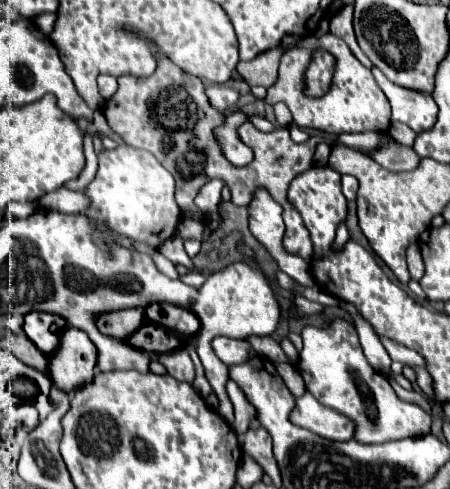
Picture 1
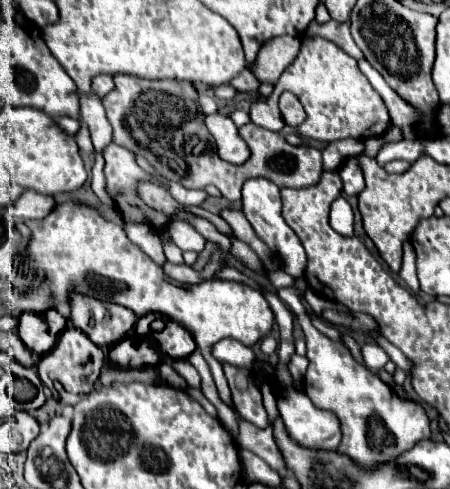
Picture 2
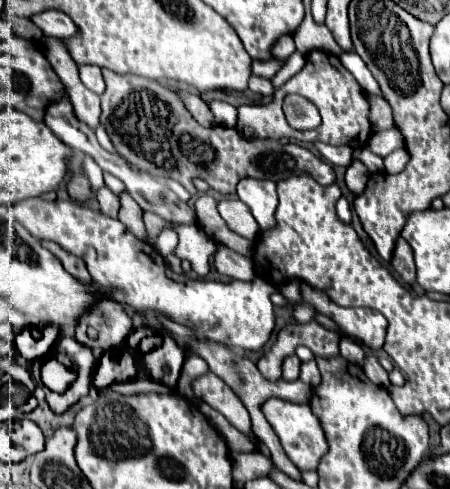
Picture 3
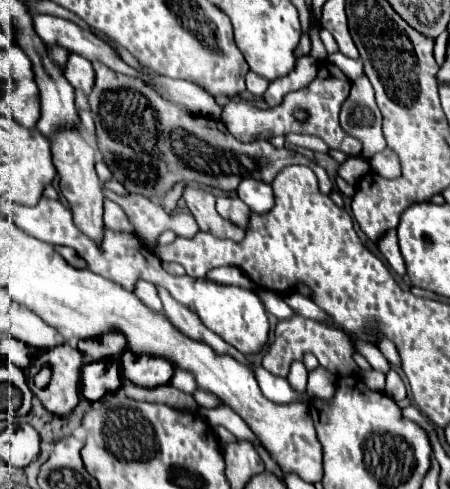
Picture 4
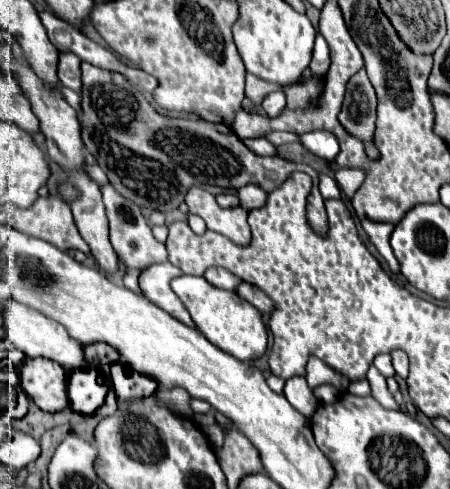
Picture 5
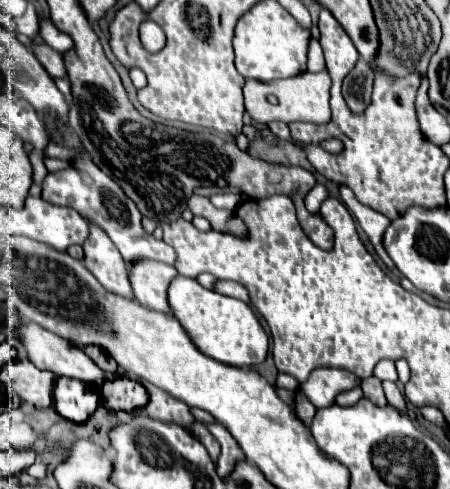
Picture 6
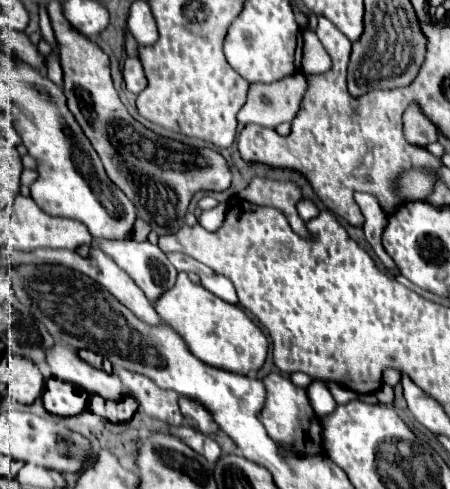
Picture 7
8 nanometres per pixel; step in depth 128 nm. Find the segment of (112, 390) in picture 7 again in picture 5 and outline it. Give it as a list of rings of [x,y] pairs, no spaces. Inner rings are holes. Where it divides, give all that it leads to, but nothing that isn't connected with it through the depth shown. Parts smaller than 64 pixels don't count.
[[[8,300],[6,302],[6,310],[4,310],[4,338],[10,340],[28,358],[48,358],[48,360],[54,360],[66,372],[84,370],[88,366],[86,360],[84,360],[80,342],[72,340],[68,336],[68,332],[64,332],[64,328],[60,328],[60,324],[56,324],[54,320],[48,320],[40,312],[28,308],[24,304],[18,304],[16,300]]]

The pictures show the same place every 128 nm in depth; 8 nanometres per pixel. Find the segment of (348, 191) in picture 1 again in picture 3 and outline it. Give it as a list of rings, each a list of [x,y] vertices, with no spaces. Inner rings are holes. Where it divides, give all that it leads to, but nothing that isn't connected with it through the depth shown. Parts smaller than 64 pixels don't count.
[[[390,128],[390,132],[380,132],[380,134],[372,134],[366,148],[372,150],[378,156],[386,156],[396,148],[402,148],[404,140],[400,140],[400,132],[396,132],[396,128]],[[352,162],[346,170],[346,186],[354,194],[360,194],[366,186],[366,180],[368,180],[368,170],[364,170],[364,166],[360,162]]]

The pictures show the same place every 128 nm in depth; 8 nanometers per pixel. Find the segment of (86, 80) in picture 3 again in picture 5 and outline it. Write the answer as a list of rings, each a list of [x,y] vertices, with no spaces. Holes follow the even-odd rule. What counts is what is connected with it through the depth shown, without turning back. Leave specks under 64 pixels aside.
[[[60,52],[58,58],[58,80],[62,86],[68,86],[80,92],[80,58],[72,52]]]

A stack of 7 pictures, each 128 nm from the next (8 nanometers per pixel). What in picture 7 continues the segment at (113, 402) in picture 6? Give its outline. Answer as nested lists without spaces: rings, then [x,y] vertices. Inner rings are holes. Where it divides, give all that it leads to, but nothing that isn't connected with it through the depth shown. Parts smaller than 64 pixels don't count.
[[[92,396],[90,404],[88,404],[88,410],[92,414],[98,414],[100,418],[114,422],[114,424],[122,424],[122,422],[130,420],[134,416],[136,408],[138,408],[138,404],[132,398],[124,398],[120,404],[112,404],[112,402],[102,400],[100,396]]]

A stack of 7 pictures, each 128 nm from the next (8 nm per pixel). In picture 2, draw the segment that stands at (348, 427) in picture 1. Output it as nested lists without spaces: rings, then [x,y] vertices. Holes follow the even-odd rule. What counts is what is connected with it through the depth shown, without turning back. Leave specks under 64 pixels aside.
[[[294,388],[278,396],[278,412],[288,436],[310,450],[336,450],[340,444],[340,424],[332,412],[316,408],[304,392]]]

